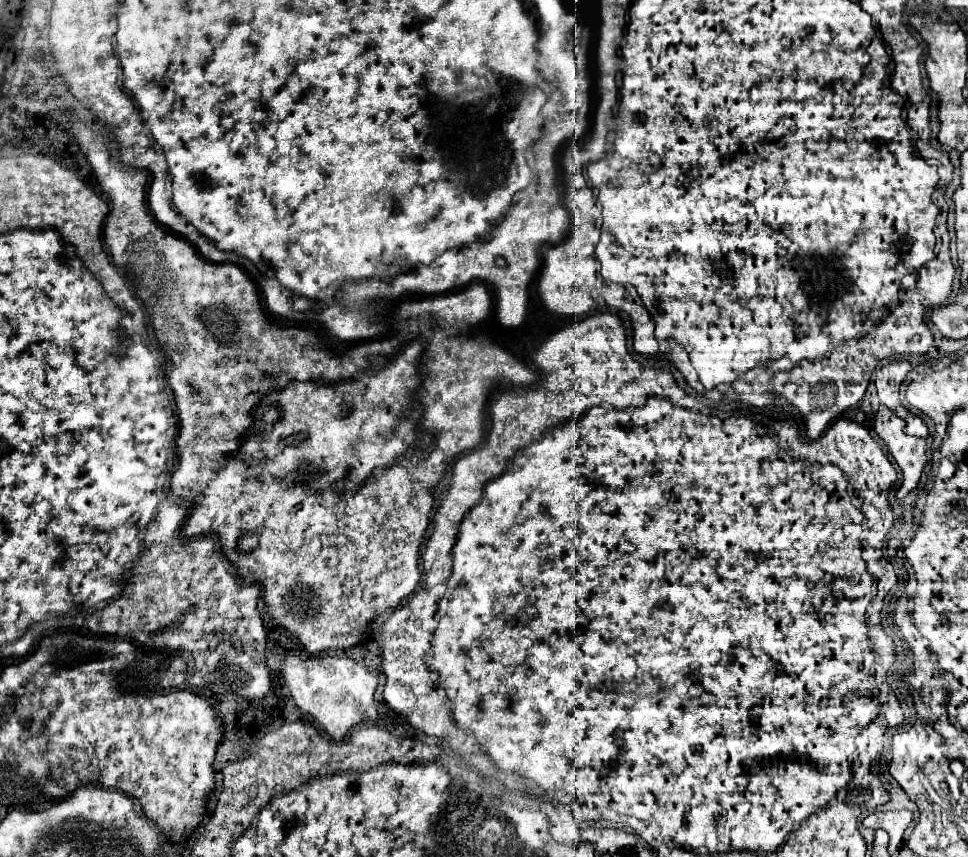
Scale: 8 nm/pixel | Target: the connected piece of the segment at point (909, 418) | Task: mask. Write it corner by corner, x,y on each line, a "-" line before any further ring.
906,412
906,416
902,414
902,418
904,418
906,424
908,424
908,428
906,428
908,434
912,434
912,436
928,436
928,428
922,428
922,422
920,422
914,414

